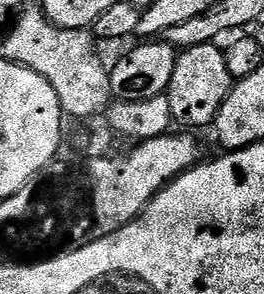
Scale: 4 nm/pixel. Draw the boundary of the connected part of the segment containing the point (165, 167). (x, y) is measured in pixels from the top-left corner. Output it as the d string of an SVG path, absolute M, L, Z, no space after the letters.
M168 133L153 137L151 140L145 140L132 146L135 148L128 155L119 155L116 159L104 157L95 163L95 171L91 171L91 175L95 175L95 216L97 216L95 231L107 231L110 235L117 233L117 229L132 223L144 211L154 195L158 191L162 191L172 179L182 175L184 171L190 171L196 163L200 162L199 143L191 136L194 134L179 134L183 135Z

